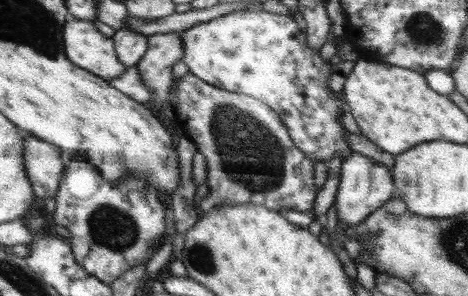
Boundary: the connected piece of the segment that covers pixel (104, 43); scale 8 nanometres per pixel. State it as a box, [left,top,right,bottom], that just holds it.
[66,19,127,81]

